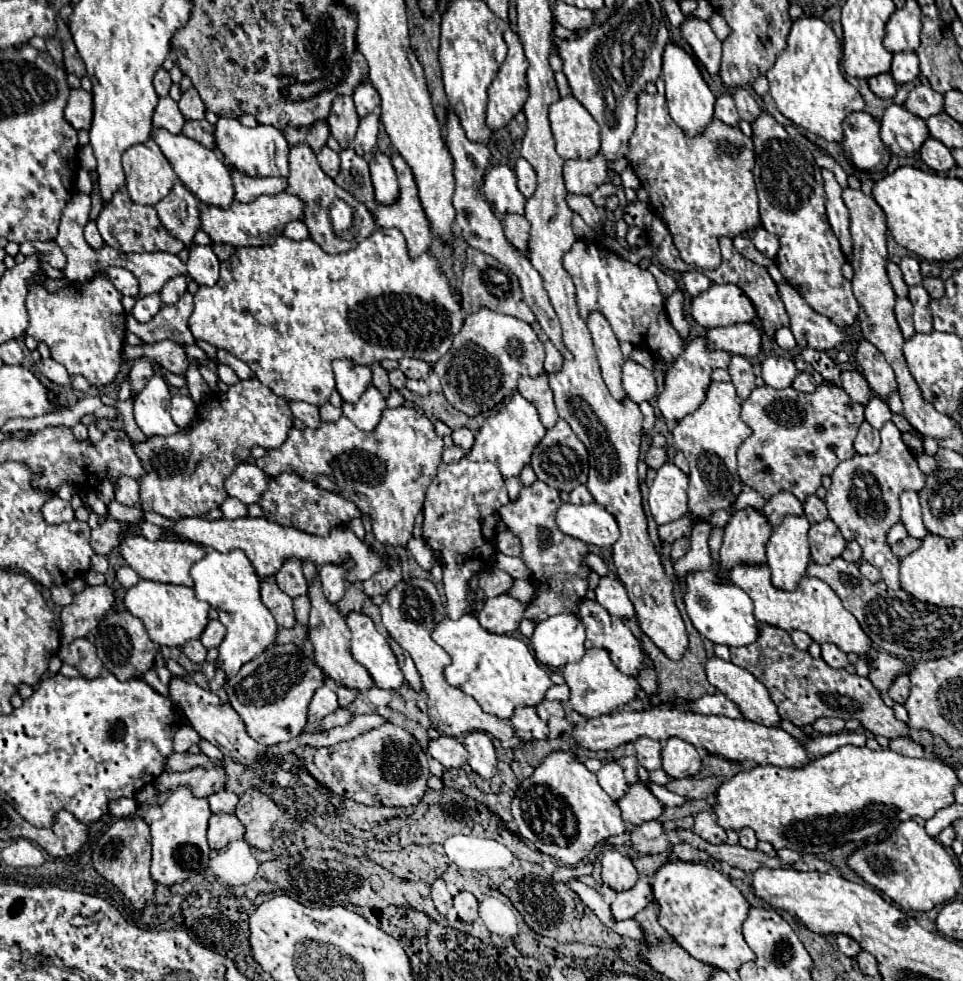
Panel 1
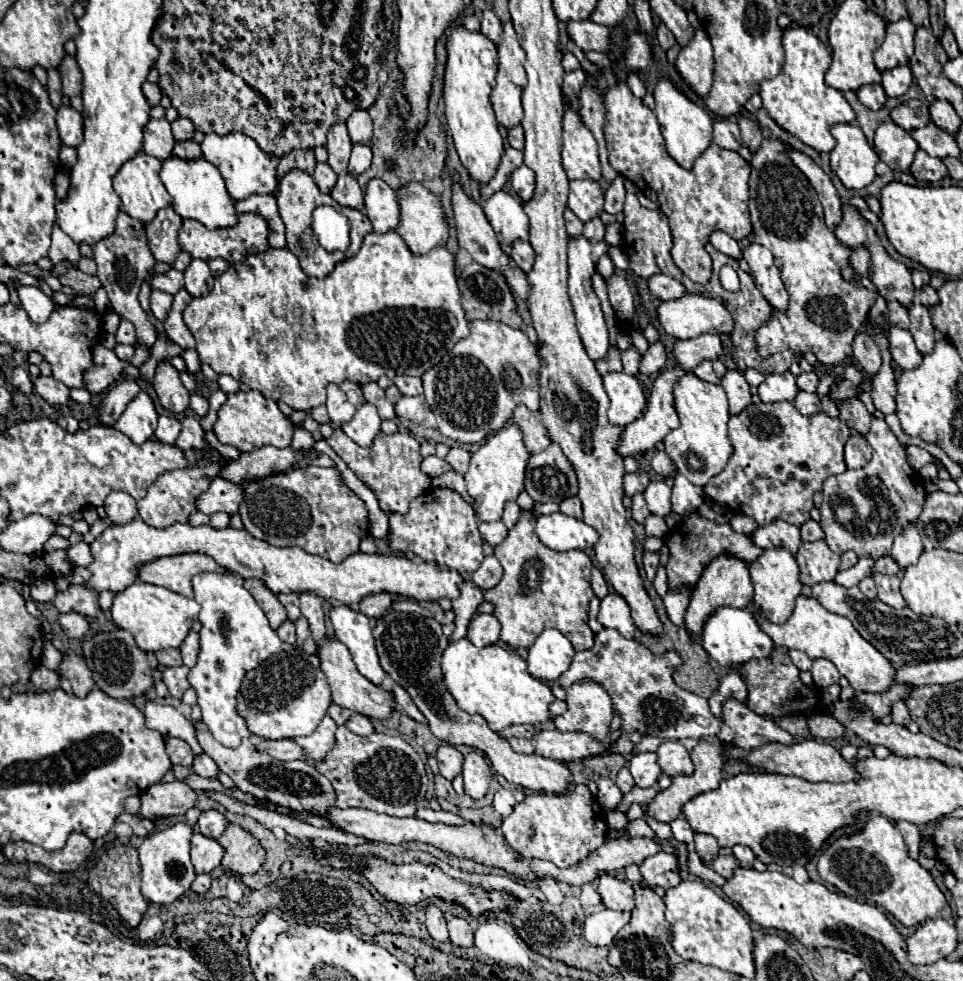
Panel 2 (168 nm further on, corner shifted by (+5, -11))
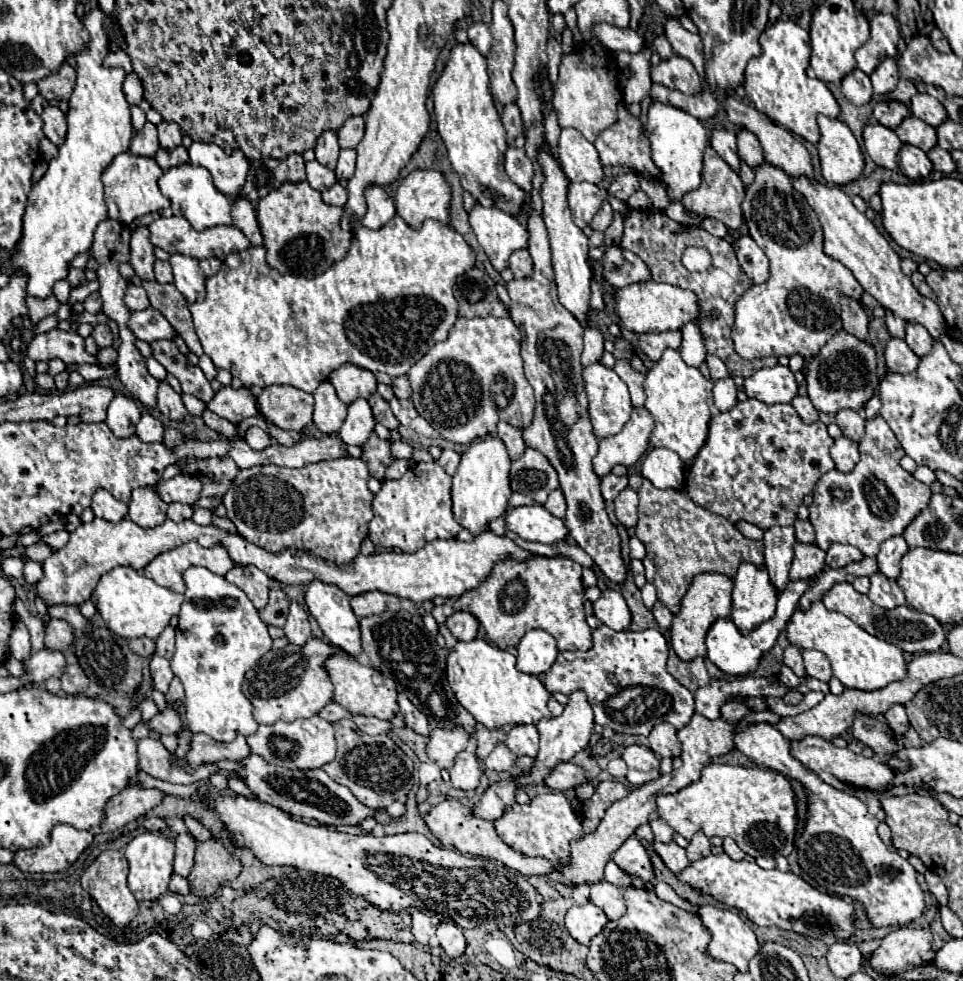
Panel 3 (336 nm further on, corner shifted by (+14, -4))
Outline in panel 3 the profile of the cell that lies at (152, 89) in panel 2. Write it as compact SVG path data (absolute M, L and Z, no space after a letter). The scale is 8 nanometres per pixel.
M128 73L128 75L126 75L126 81L124 81L124 85L122 85L122 91L124 91L126 101L128 101L130 105L140 105L140 101L144 99L144 97L142 97L142 95L144 95L144 89L142 89L142 83L140 83L140 79L138 79L136 73Z

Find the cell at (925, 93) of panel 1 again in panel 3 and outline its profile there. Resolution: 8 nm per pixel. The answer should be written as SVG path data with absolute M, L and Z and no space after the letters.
M882 101L874 105L876 121L888 129L896 129L908 115L910 115L908 107L900 101Z

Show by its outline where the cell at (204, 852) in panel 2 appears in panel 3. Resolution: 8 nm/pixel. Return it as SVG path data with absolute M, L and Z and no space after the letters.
M184 833L184 835L176 835L174 837L176 843L176 857L174 857L174 873L188 877L188 873L192 871L194 865L194 851L196 851L196 841Z

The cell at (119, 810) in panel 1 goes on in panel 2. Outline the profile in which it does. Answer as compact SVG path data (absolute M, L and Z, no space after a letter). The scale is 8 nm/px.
M127 812L119 814L119 816L117 816L117 822L129 824L137 836L147 836L147 834L153 830L153 822L151 822L151 820L139 818L139 816L133 816L133 814L127 814Z

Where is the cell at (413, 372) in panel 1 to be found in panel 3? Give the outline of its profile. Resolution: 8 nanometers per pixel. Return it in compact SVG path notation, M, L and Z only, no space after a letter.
M406 375L396 377L394 383L392 383L392 387L394 387L394 395L398 399L410 399L412 397L412 387L410 387L410 381L408 381Z

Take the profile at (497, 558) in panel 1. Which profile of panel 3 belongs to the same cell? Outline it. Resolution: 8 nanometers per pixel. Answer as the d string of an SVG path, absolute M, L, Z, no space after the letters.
M416 463L400 479L382 481L382 489L374 495L374 517L368 527L368 537L374 545L386 549L398 547L404 553L416 553L428 541L452 539L462 529L452 515L450 499L452 477L436 463Z

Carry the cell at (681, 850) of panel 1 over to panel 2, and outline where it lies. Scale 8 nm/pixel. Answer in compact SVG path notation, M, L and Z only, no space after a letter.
M659 852L651 858L645 858L643 864L639 866L643 878L651 886L661 886L661 888L673 888L681 882L679 878L679 860L673 854Z

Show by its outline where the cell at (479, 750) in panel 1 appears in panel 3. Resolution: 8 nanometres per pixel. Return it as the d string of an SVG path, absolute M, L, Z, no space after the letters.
M466 749L462 753L458 753L454 767L450 769L450 781L456 789L464 789L464 791L472 791L478 787L480 783L480 775L482 775L482 765L476 759L476 755Z

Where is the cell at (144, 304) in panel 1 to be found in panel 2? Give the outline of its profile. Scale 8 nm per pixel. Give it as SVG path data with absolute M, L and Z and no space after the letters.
M121 320L119 324L119 330L115 334L115 340L121 342L121 344L135 344L137 342L137 336L135 336L135 326L129 322L129 320Z

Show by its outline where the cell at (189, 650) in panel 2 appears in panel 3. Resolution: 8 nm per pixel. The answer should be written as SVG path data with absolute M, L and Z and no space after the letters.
M166 627L160 633L160 637L156 639L156 655L166 657L166 659L170 659L174 655L174 633L176 633L174 627Z

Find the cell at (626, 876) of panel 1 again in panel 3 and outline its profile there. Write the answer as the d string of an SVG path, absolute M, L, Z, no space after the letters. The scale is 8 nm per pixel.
M600 881L590 887L590 901L600 907L608 919L618 919L626 913L622 891L608 881Z

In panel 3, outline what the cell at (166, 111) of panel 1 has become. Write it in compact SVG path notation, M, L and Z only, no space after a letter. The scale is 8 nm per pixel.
M146 123L146 125L132 137L130 153L140 155L140 157L154 157L158 149L160 149L160 145L158 145L156 127L154 127L152 123Z

